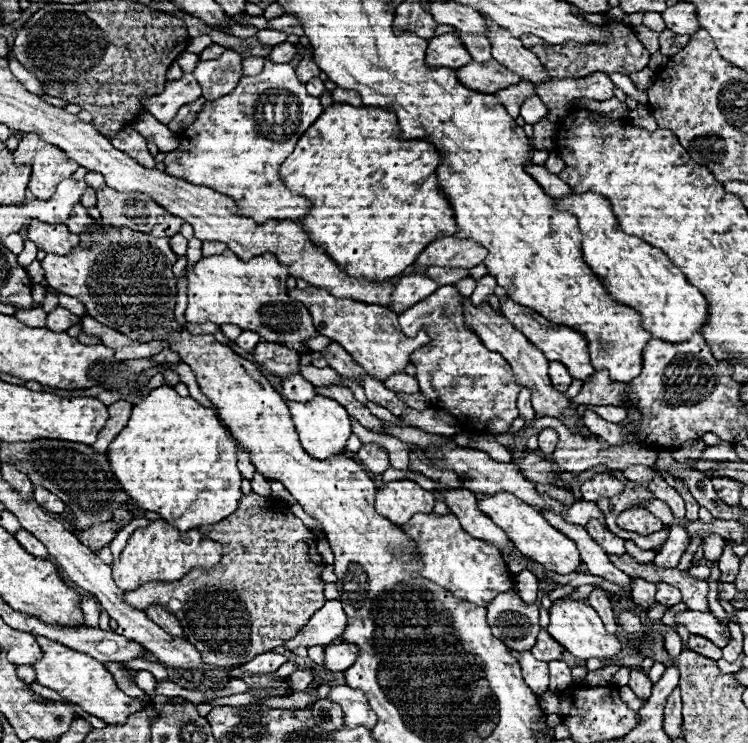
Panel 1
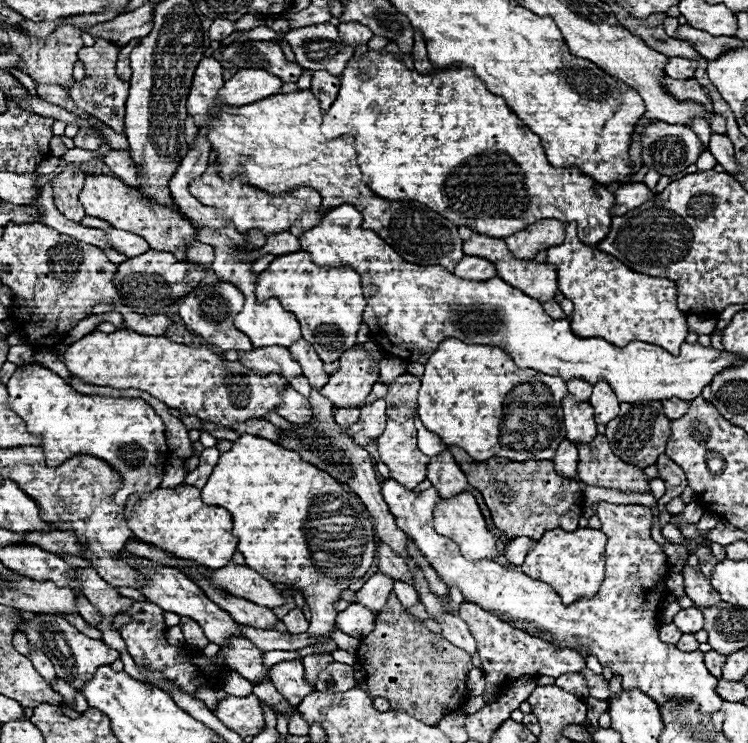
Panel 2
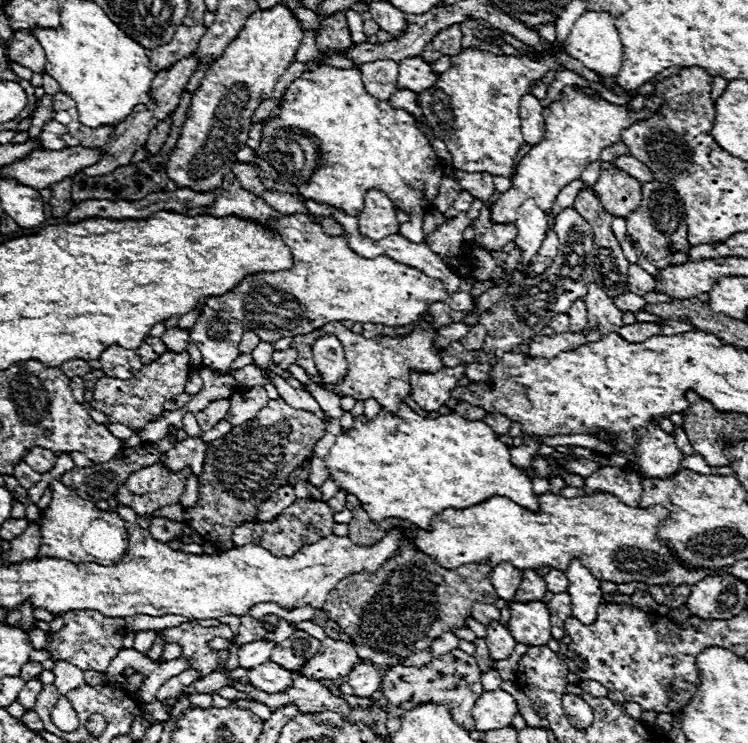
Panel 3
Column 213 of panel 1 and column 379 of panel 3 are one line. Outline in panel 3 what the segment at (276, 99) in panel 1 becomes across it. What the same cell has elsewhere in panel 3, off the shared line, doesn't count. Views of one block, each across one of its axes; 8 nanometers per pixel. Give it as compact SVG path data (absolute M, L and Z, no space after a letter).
M322 64L320 84L304 78L294 80L282 98L280 114L264 124L260 148L256 150L256 166L266 190L302 194L308 200L332 204L332 208L340 208L352 216L360 214L368 188L380 188L392 196L396 206L412 212L412 220L400 224L398 233L412 242L420 243L425 241L424 212L432 206L438 194L444 162L436 156L434 148L408 112L394 110L390 108L388 100L376 100L364 90L358 68L342 70Z

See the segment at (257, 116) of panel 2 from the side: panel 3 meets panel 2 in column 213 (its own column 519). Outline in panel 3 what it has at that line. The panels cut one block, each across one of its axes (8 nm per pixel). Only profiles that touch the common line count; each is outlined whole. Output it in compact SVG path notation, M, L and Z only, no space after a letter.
M474 48L462 50L458 56L452 58L452 66L440 74L438 82L434 84L438 90L448 94L448 98L422 98L420 104L424 120L430 124L434 134L446 144L450 156L452 156L452 166L458 170L466 172L488 172L492 176L512 176L514 174L514 162L516 154L522 146L522 132L520 132L520 98L524 94L532 92L534 82L542 80L548 70L566 70L552 52L540 54L536 58L518 58L518 56L496 56L492 52L480 52Z

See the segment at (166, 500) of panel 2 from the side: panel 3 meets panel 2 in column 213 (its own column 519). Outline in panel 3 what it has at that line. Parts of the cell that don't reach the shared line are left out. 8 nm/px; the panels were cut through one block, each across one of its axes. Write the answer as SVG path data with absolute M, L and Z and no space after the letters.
M544 492L538 496L540 510L532 512L526 510L508 498L488 498L486 502L474 504L472 508L454 510L448 508L440 512L440 516L432 518L432 530L416 528L416 550L422 550L426 556L436 558L436 562L442 568L458 568L462 564L470 562L490 562L496 566L498 562L510 562L512 566L524 570L524 568L556 568L566 570L572 558L578 558L600 582L614 582L614 584L628 584L628 582L646 582L646 584L690 584L694 586L704 576L716 574L720 570L686 570L682 564L678 564L672 556L668 556L668 548L658 540L656 526L660 520L666 520L670 512L662 508L660 504L648 506L648 508L634 508L620 502L614 494L608 492L594 492L588 496L576 496L576 498L564 498L562 494Z

